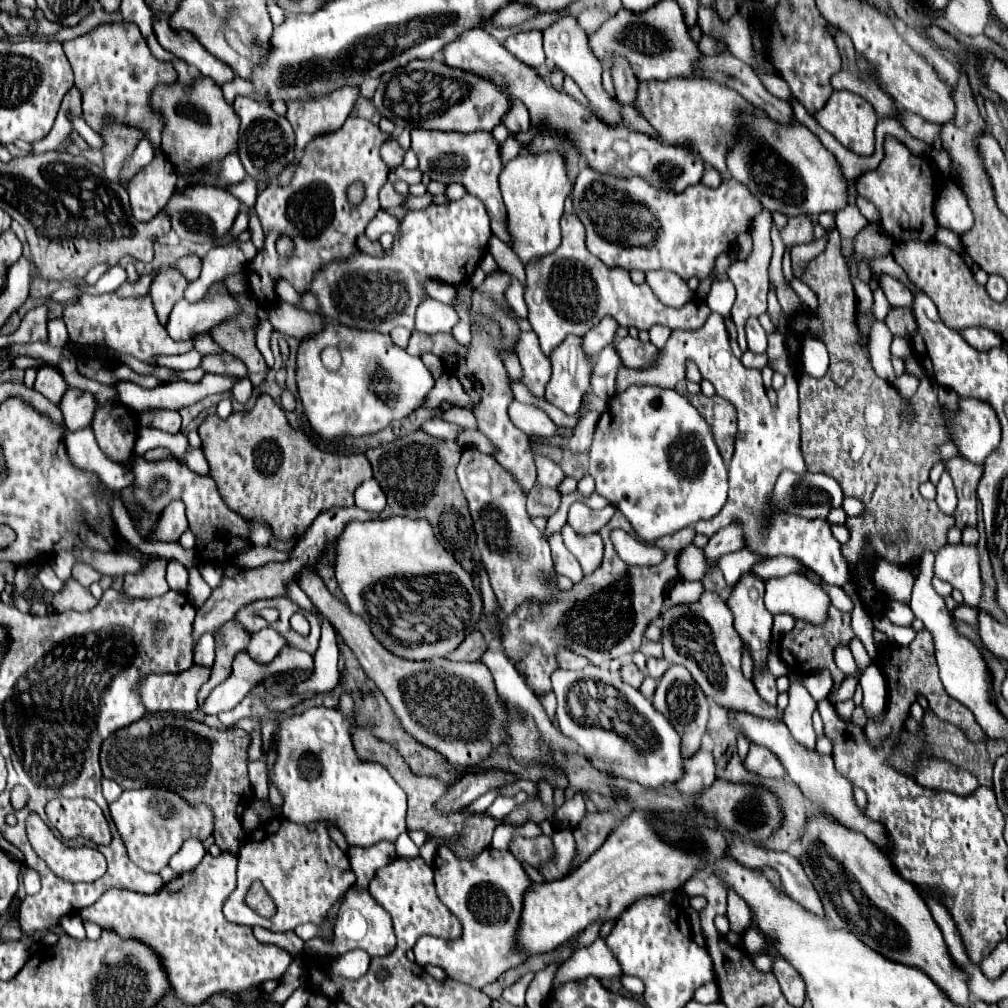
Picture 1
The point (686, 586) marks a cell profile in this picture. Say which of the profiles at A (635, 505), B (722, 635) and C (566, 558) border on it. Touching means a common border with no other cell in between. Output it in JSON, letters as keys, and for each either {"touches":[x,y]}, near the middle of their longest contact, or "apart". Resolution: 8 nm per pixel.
{"A":"apart","B":{"touches":[684,603]},"C":"apart"}

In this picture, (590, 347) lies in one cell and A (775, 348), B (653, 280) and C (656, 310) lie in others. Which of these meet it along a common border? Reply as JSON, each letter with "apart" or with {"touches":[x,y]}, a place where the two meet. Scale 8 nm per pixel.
{"A":"apart","B":"apart","C":{"touches":[602,319]}}

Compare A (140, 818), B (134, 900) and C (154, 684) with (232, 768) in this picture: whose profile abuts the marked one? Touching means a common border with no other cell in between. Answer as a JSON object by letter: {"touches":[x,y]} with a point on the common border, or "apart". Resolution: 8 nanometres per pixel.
{"A":{"touches":[197,806]},"B":{"touches":[230,850]},"C":{"touches":[172,713]}}

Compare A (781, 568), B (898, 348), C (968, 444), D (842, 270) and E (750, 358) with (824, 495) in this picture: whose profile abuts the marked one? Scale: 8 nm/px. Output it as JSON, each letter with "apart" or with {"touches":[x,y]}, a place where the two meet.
{"A":"apart","B":"apart","C":"apart","D":{"touches":[831,477]},"E":"apart"}

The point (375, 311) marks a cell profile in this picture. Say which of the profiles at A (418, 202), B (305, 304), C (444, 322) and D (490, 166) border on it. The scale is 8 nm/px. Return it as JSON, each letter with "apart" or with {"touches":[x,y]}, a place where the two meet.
{"A":{"touches":[421,208]},"B":{"touches":[317,300]},"C":{"touches":[415,312]},"D":{"touches":[485,209]}}

